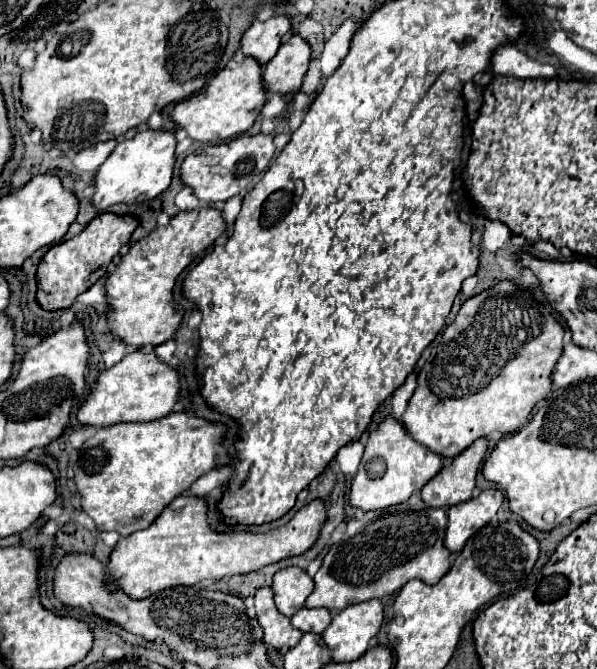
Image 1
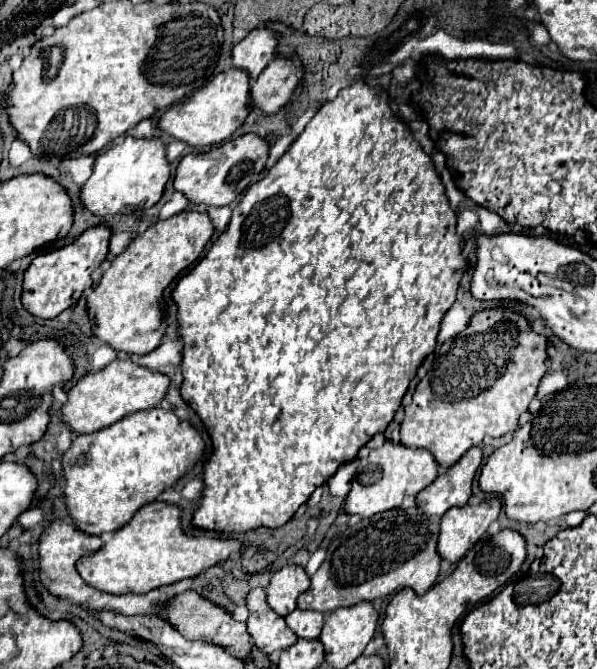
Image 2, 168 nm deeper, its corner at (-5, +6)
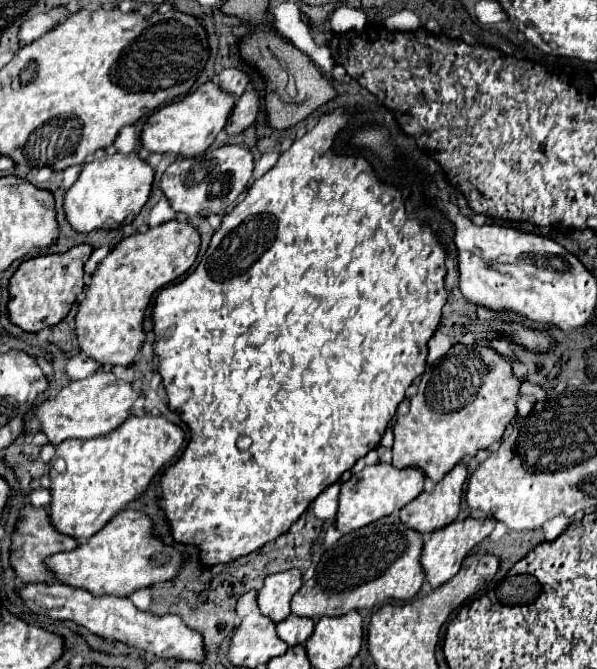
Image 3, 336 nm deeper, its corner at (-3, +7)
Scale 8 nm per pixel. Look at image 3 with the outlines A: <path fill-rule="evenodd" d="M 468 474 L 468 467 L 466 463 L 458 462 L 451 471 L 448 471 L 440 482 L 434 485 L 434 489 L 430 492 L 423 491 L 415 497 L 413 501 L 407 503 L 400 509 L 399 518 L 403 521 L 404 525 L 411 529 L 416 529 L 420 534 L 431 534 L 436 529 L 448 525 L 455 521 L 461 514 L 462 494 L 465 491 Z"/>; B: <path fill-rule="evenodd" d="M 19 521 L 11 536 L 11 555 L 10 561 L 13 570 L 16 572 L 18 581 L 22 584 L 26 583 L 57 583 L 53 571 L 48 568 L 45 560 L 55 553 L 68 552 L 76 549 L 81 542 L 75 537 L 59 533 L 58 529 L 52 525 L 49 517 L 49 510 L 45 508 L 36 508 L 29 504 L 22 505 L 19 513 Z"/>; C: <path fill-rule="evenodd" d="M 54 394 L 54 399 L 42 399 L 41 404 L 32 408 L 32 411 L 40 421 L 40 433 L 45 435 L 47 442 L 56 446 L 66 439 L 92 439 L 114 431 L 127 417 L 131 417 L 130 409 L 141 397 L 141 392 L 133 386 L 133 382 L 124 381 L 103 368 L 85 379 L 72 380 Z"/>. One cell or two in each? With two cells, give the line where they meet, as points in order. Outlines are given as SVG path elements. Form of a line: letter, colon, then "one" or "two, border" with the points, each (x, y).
A: one
B: one
C: one

